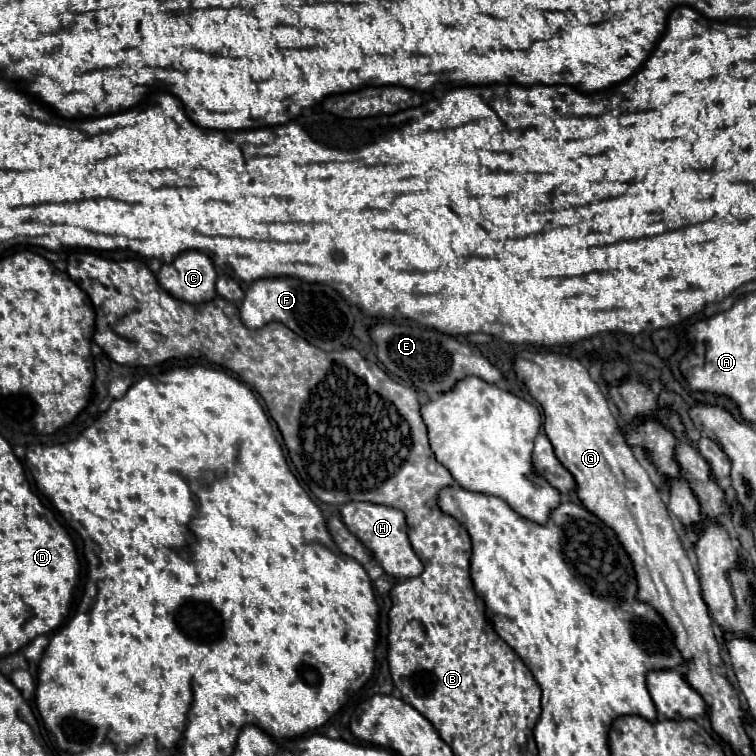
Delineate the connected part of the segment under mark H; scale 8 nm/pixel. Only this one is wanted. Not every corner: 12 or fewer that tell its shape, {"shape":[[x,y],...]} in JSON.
{"shape":[[348,502],[342,520],[394,578],[422,574],[400,510]]}

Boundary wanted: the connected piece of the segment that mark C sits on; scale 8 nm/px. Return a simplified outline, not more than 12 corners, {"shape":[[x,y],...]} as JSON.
{"shape":[[204,252],[162,264],[160,286],[202,304],[216,296],[216,268]]}

